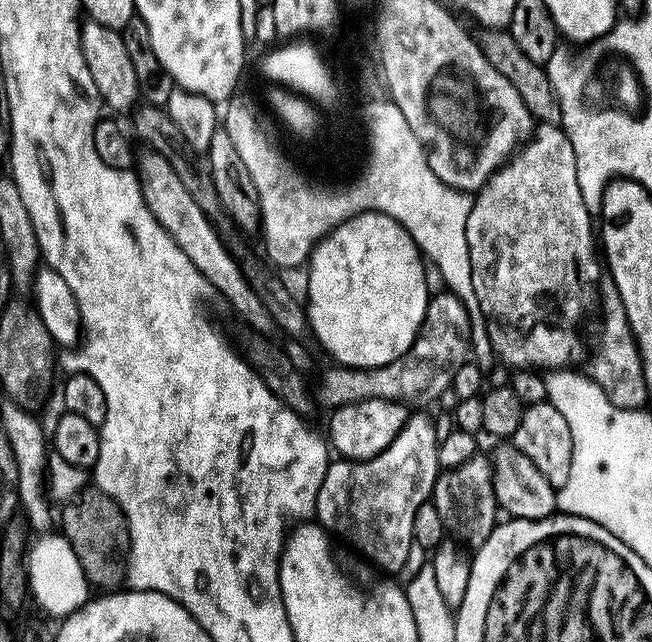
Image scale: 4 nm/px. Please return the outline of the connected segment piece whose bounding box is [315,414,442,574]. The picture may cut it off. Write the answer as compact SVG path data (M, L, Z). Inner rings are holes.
M409 415L393 444L373 460L337 461L329 463L324 476L316 499L315 519L329 533L349 540L357 548L355 551L381 573L400 574L413 542L414 518L437 491L436 475L442 472L435 426L424 416ZM422 440L426 440L426 446L422 446Z

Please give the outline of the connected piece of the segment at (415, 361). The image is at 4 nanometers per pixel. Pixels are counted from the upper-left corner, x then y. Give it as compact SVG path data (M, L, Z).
M440 290L437 296L435 293L428 301L420 332L402 359L384 368L332 366L324 376L324 385L320 388L321 398L332 410L372 399L392 400L405 406L434 403L443 392L447 393L451 389L454 374L469 359L468 335L472 332L472 324L464 308L467 308L465 301L451 292Z

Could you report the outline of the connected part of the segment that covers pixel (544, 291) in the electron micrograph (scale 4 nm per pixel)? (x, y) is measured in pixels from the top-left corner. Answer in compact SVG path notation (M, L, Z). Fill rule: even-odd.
M541 123L527 143L503 168L497 168L491 179L475 193L470 218L466 218L466 242L470 250L475 303L480 304L481 310L492 319L493 328L488 336L492 339L497 358L509 364L512 370L567 369L580 348L576 323L596 296L595 284L600 280L602 260L598 255L592 216L580 189L575 146L563 127ZM556 296L564 296L560 300L560 308L565 312L565 316L557 320Z

